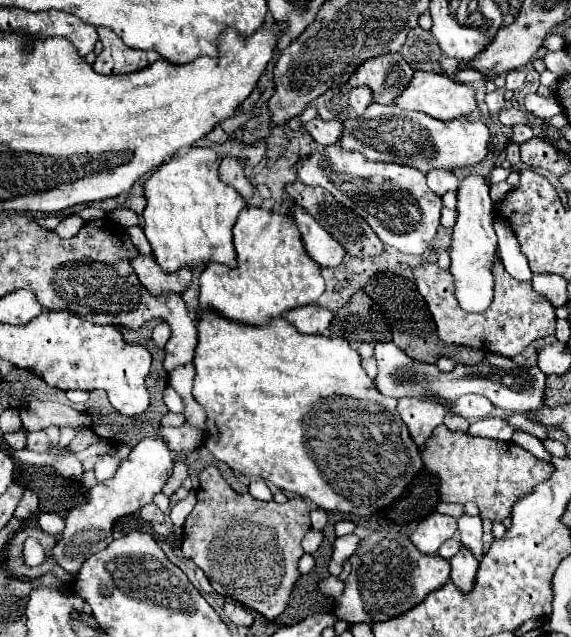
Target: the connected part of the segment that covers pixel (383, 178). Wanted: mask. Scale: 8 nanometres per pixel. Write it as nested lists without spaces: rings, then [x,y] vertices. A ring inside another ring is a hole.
[[[333,144],[333,146],[325,146],[323,150],[313,150],[309,154],[309,158],[299,166],[297,176],[307,186],[321,186],[321,188],[329,190],[337,202],[345,204],[347,208],[357,212],[361,218],[365,218],[365,222],[375,230],[375,234],[381,238],[383,244],[393,246],[405,254],[423,254],[437,234],[439,216],[441,216],[441,208],[443,208],[441,198],[429,190],[425,174],[421,174],[419,170],[413,170],[403,164],[371,162],[371,160],[365,160],[363,154],[341,150],[341,146]],[[407,194],[415,200],[421,216],[407,216]]]

